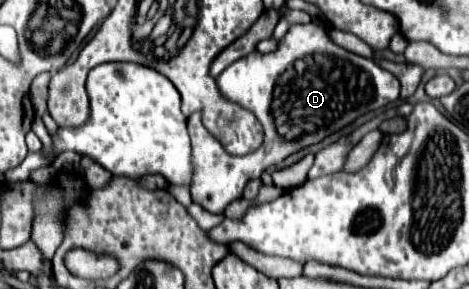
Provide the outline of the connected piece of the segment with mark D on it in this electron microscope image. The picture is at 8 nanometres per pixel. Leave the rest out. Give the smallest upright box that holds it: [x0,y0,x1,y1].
[187,21,401,213]

